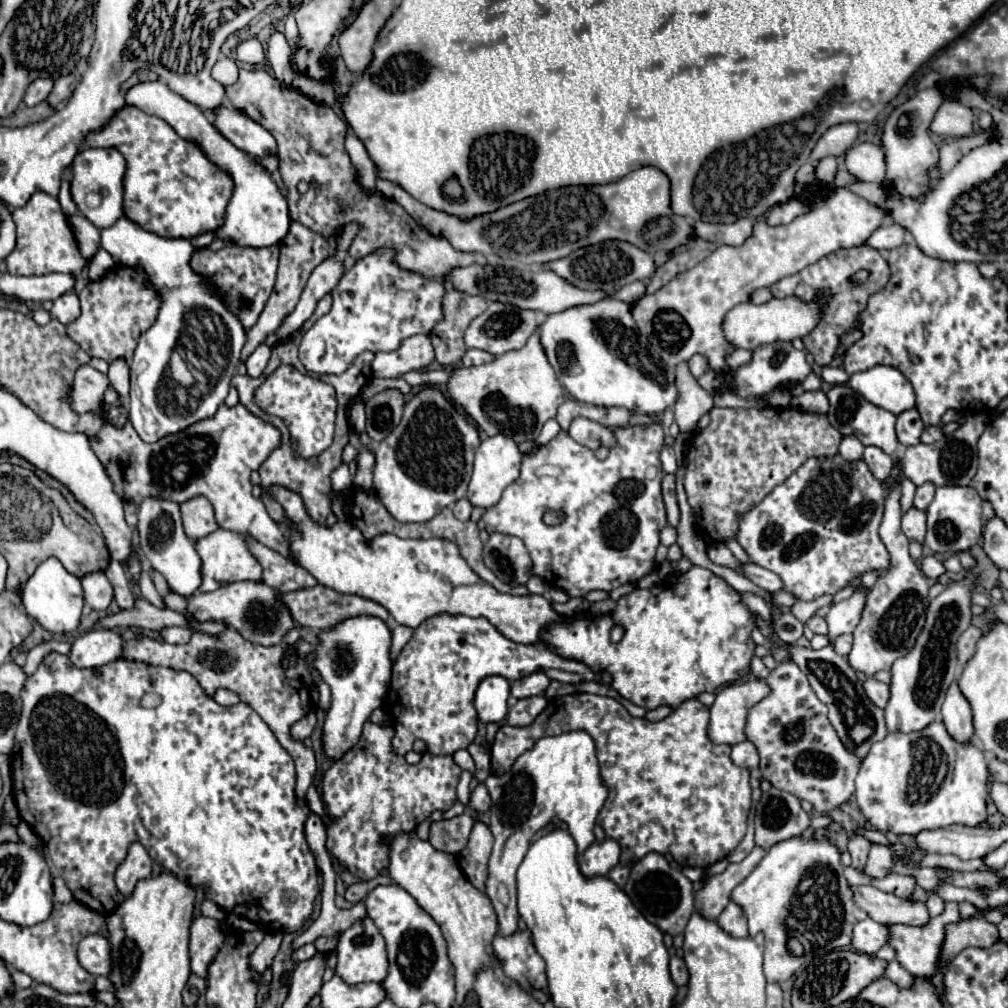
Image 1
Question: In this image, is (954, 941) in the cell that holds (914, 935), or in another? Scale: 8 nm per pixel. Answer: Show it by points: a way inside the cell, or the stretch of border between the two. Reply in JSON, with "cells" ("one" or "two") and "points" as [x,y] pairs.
{"cells":"two","points":[[935,975],[936,965],[939,961],[941,944],[943,943],[945,926],[954,920],[962,919]]}

